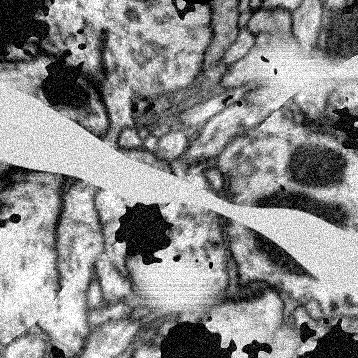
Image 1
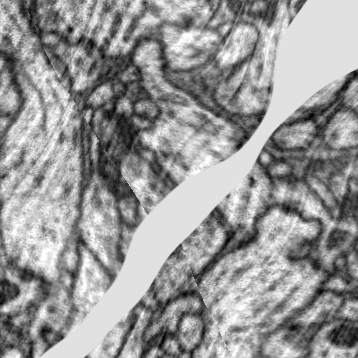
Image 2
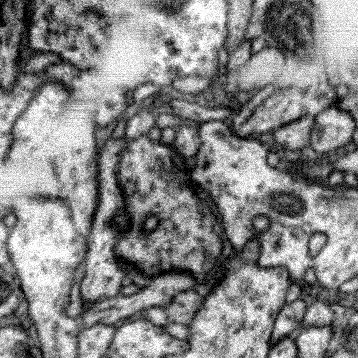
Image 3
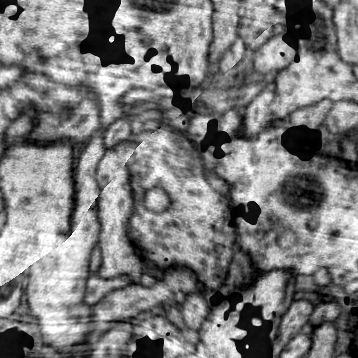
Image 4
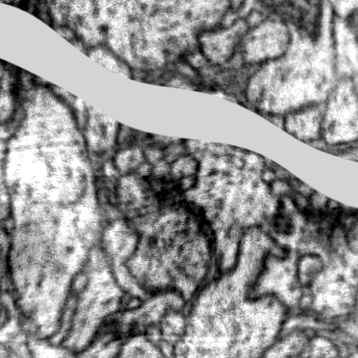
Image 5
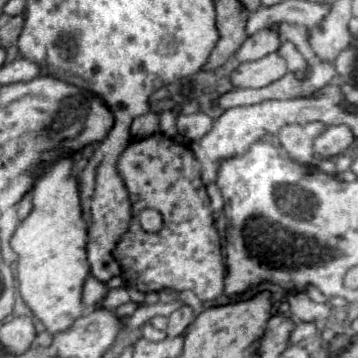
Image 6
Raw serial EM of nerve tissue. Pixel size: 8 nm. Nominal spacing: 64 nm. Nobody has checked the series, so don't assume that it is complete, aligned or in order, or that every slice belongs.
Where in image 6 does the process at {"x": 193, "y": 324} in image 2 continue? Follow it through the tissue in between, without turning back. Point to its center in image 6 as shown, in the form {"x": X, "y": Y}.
{"x": 178, "y": 321}

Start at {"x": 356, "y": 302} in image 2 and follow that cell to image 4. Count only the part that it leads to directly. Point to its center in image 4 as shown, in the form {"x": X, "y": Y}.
{"x": 324, "y": 313}

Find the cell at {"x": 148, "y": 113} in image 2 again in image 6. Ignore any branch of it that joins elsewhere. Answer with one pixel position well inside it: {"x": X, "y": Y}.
{"x": 195, "y": 126}

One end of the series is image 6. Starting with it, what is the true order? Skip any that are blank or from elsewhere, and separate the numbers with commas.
6, 1, 4, 3, 5, 2

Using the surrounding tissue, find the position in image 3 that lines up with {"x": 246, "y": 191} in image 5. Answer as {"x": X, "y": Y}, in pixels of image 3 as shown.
{"x": 247, "y": 177}

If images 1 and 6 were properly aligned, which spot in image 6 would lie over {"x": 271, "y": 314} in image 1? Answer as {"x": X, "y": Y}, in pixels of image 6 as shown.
{"x": 264, "y": 305}

